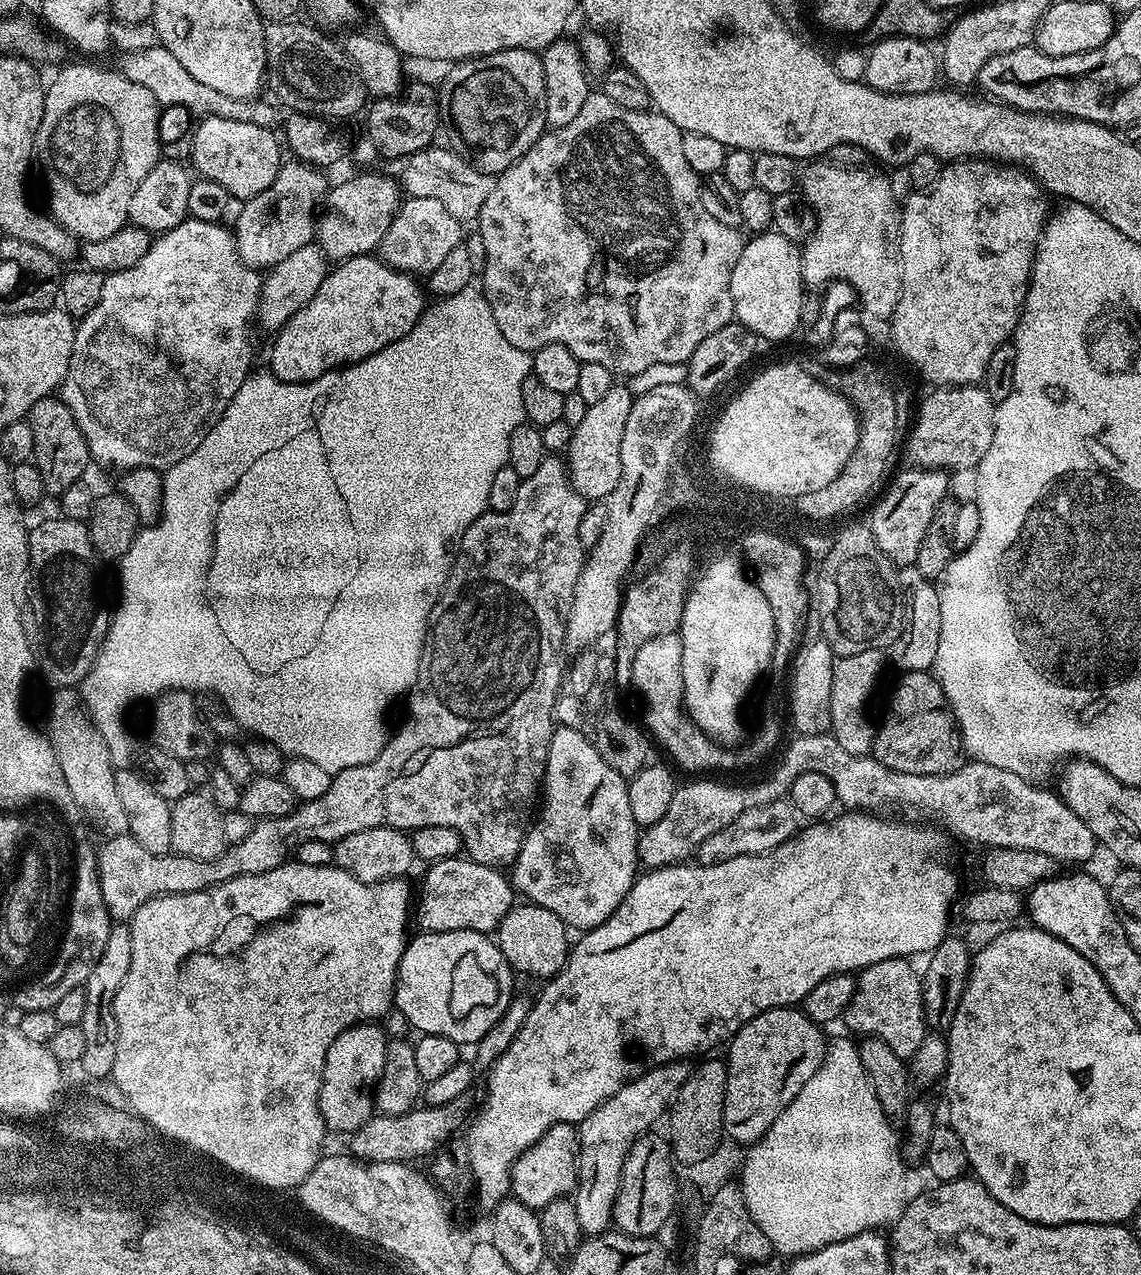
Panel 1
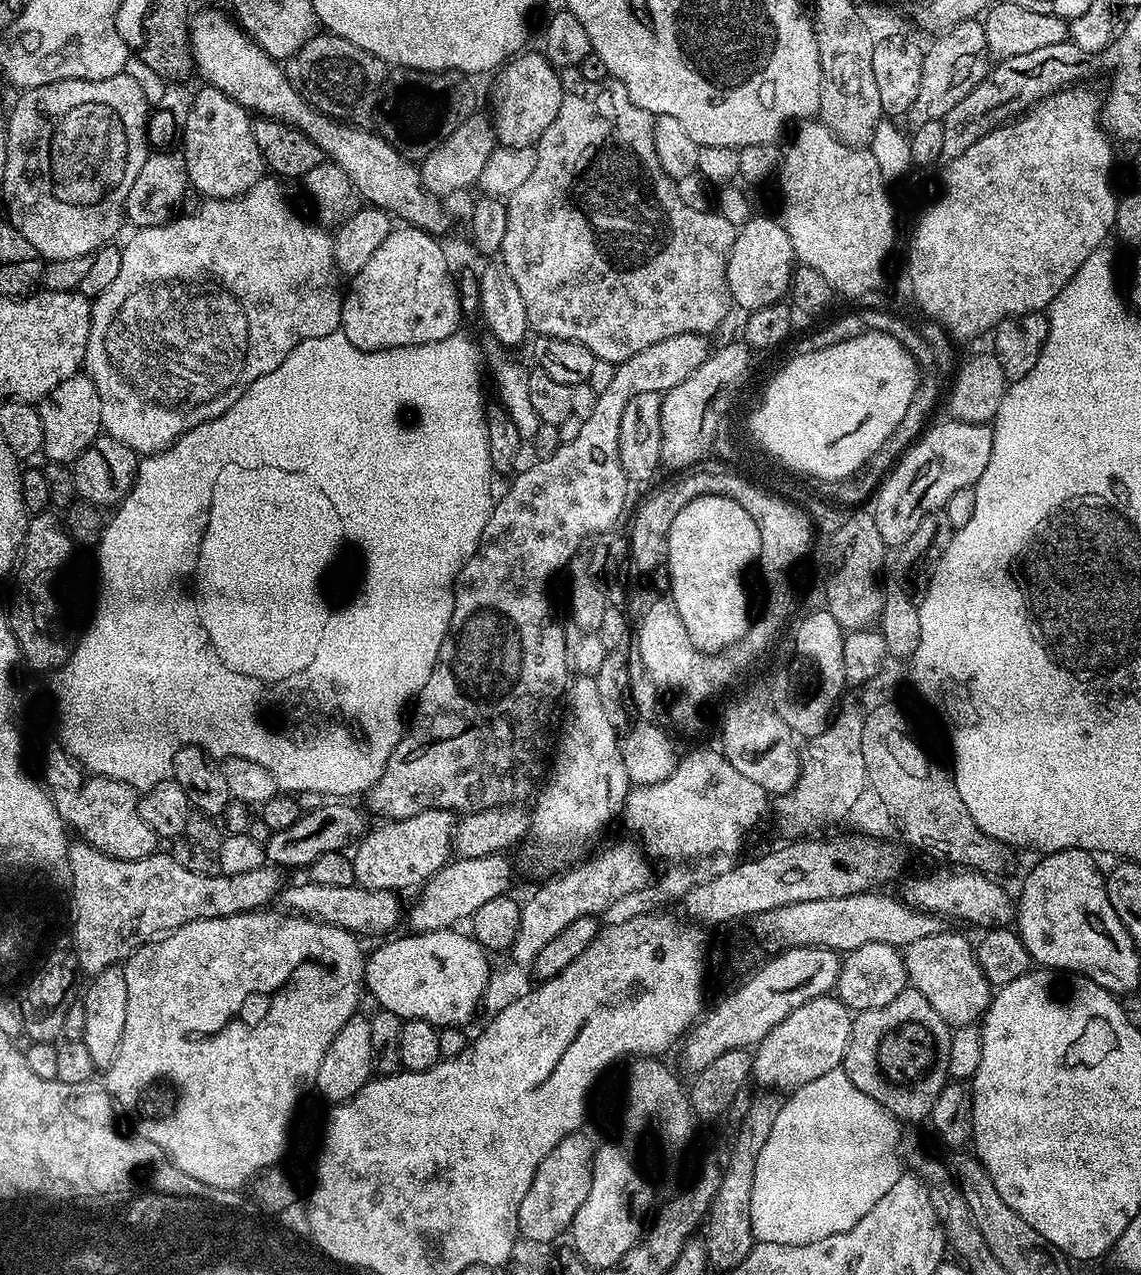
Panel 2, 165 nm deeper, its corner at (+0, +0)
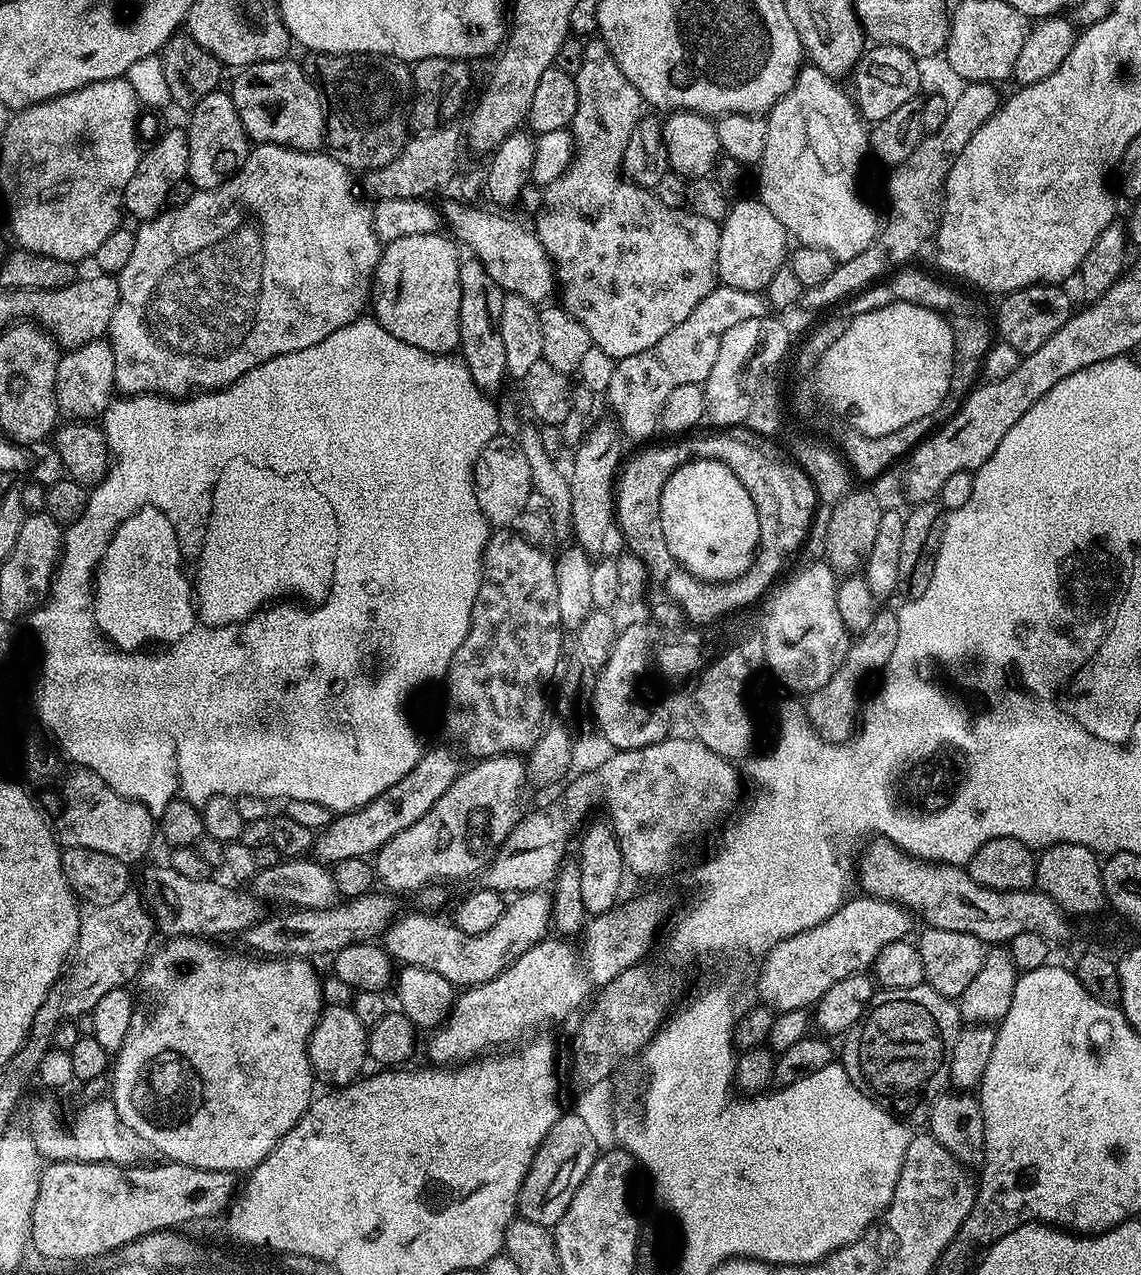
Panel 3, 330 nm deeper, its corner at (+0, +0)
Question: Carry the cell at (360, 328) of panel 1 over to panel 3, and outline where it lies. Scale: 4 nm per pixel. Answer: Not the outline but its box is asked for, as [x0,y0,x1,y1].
[374,232,462,354]

